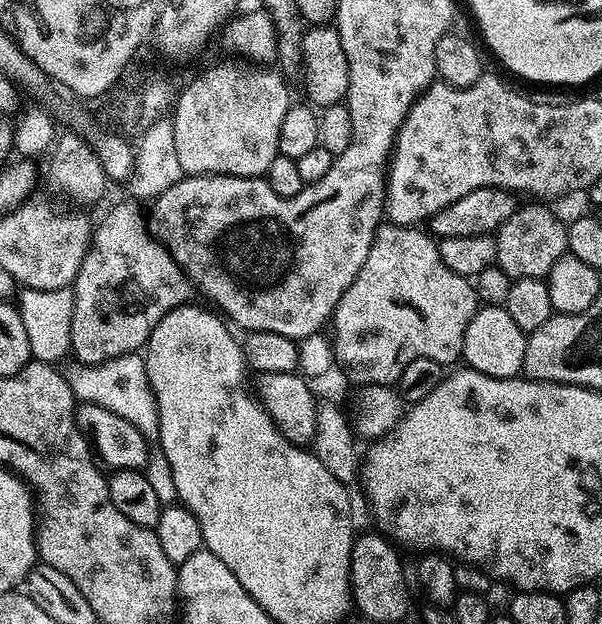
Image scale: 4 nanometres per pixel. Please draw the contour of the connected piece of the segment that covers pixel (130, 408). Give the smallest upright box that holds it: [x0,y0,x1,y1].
[68,352,159,440]

